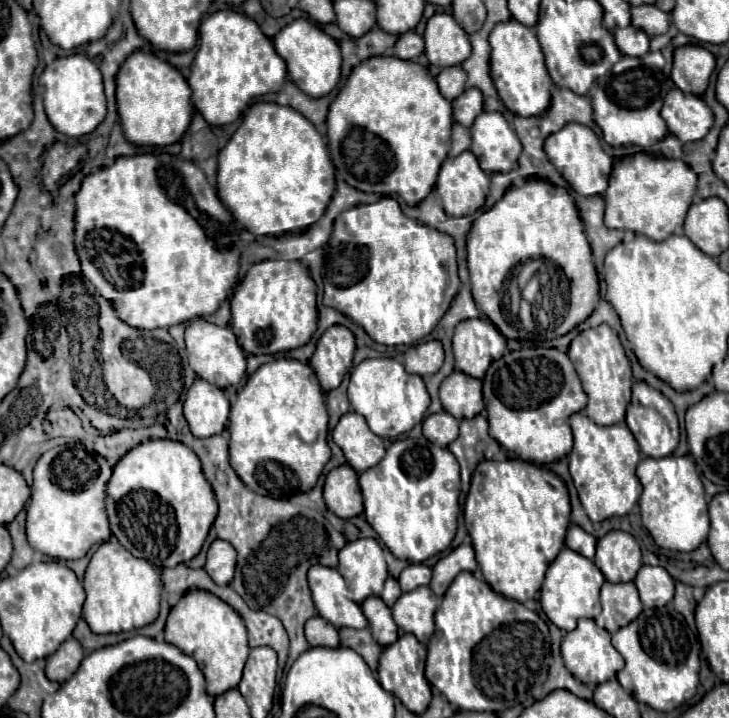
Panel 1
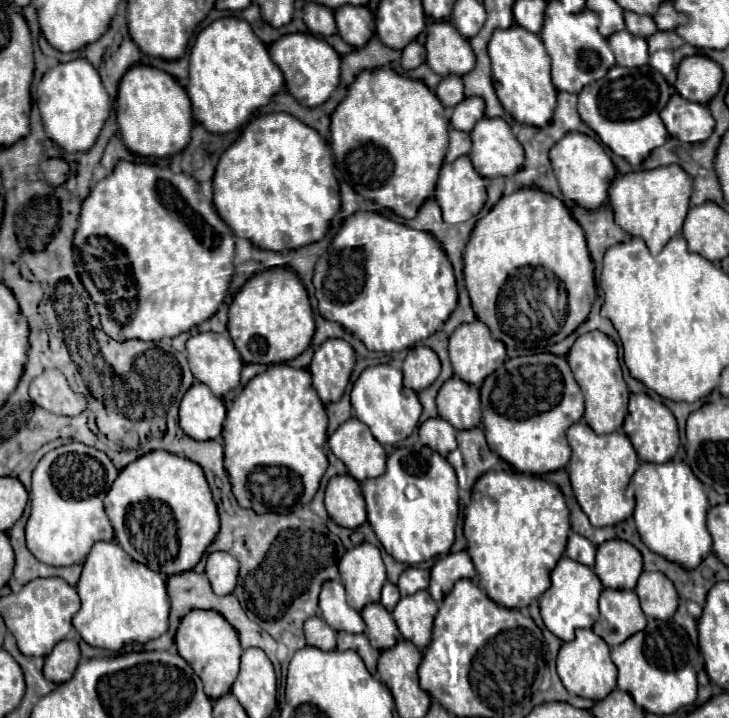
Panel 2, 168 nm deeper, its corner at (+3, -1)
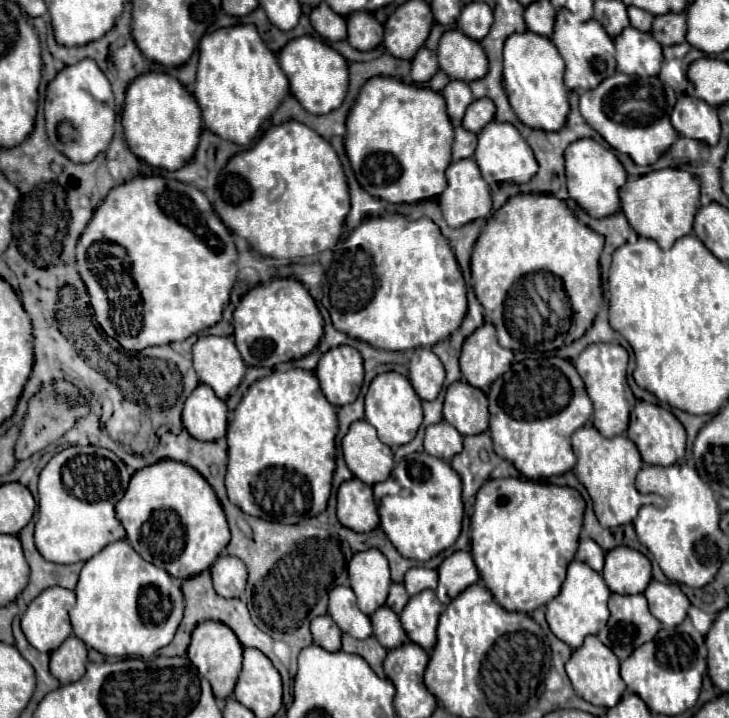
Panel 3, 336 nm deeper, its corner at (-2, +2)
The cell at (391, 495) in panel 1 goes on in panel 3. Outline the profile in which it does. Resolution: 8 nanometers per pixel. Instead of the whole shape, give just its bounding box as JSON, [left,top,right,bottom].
[373,451,461,561]

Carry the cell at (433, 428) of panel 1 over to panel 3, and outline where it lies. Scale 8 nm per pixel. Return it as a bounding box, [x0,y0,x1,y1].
[425,421,463,459]

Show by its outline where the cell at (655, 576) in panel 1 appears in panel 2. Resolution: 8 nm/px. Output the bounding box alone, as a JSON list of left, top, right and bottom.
[636,572,678,620]

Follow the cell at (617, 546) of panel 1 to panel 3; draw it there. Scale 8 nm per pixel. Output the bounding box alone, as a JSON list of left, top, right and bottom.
[603,547,651,593]

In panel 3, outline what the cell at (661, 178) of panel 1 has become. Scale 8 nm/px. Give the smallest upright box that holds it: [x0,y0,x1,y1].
[619,169,699,249]

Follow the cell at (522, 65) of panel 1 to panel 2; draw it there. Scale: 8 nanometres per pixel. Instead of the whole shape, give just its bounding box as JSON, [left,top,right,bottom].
[488,24,558,128]

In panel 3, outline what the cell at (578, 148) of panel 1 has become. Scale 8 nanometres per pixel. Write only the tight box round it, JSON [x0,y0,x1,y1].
[565,139,627,217]

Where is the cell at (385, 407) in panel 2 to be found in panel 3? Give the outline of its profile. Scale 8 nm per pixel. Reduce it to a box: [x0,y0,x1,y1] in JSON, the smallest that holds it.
[365,371,423,447]

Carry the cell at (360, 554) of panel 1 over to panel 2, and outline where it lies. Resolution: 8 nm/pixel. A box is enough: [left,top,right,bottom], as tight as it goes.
[340,542,386,612]

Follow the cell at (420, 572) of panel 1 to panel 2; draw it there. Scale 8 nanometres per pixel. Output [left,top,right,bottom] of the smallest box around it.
[398,566,430,596]

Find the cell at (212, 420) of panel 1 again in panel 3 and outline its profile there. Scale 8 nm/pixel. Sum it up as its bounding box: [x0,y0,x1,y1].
[183,383,227,441]

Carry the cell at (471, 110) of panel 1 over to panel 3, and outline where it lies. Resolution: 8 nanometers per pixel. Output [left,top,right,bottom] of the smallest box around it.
[463,99,495,133]

